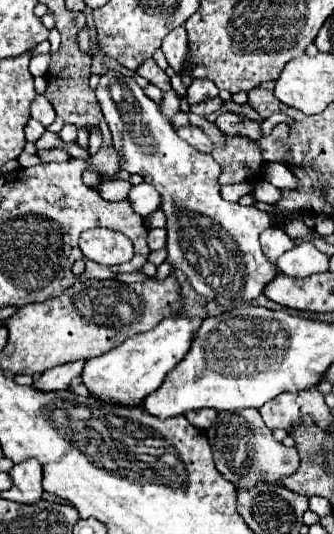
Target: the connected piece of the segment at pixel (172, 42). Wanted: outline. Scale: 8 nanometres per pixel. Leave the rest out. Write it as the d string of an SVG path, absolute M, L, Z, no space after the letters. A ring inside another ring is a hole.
M181 25L181 27L175 27L167 37L165 37L165 43L161 45L165 57L167 57L167 63L177 69L179 67L179 75L183 79L183 85L187 87L189 81L191 81L191 75L185 71L185 57L189 53L189 39L187 39L187 29Z

